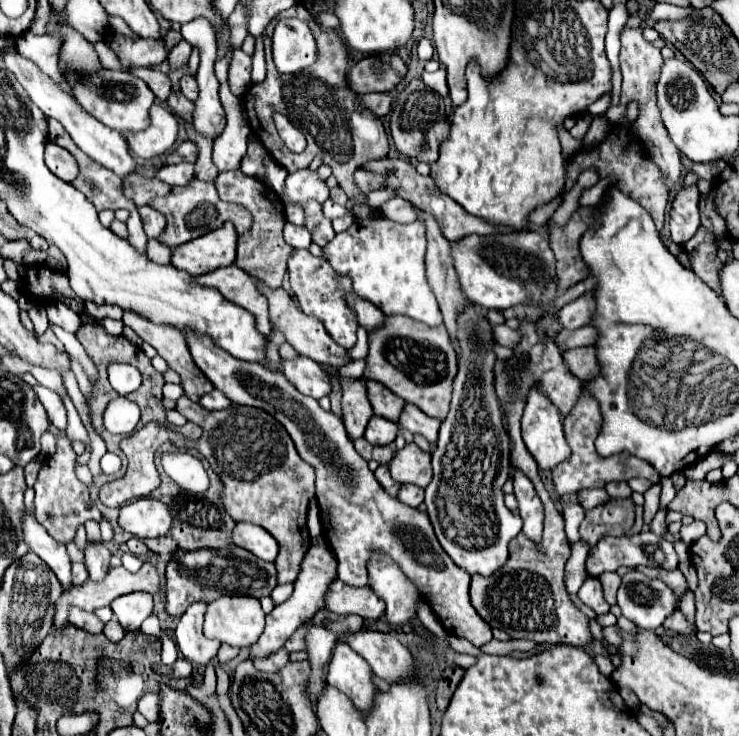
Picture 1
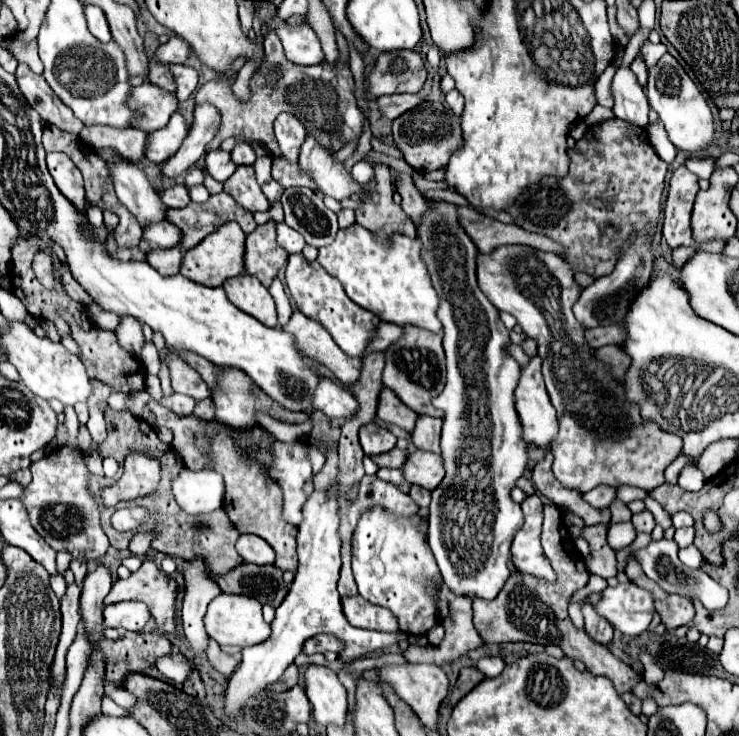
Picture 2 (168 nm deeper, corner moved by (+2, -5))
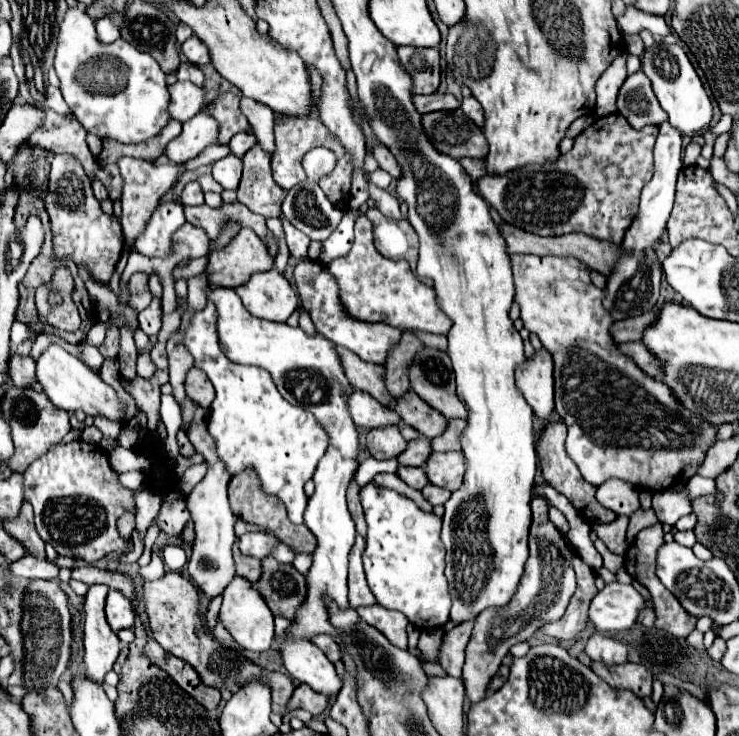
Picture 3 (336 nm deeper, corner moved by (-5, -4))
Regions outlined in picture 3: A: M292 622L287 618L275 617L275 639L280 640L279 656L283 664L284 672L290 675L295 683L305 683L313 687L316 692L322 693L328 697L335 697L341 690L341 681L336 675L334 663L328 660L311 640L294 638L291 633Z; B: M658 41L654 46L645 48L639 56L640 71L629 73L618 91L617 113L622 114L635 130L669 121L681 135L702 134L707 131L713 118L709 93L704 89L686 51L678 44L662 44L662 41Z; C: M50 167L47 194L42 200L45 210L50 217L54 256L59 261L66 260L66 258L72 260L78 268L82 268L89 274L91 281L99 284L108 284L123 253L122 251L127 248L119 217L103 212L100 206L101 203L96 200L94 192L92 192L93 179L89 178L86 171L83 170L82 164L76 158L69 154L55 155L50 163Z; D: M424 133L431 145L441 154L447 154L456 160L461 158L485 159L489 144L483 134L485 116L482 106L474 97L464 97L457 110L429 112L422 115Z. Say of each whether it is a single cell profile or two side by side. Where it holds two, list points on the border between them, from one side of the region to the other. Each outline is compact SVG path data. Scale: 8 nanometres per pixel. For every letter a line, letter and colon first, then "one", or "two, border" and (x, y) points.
A: one
B: two, border (641, 68), (641, 71), (651, 84), (652, 91), (659, 105), (669, 120)
C: one
D: two, border (460, 107), (471, 119), (482, 129)

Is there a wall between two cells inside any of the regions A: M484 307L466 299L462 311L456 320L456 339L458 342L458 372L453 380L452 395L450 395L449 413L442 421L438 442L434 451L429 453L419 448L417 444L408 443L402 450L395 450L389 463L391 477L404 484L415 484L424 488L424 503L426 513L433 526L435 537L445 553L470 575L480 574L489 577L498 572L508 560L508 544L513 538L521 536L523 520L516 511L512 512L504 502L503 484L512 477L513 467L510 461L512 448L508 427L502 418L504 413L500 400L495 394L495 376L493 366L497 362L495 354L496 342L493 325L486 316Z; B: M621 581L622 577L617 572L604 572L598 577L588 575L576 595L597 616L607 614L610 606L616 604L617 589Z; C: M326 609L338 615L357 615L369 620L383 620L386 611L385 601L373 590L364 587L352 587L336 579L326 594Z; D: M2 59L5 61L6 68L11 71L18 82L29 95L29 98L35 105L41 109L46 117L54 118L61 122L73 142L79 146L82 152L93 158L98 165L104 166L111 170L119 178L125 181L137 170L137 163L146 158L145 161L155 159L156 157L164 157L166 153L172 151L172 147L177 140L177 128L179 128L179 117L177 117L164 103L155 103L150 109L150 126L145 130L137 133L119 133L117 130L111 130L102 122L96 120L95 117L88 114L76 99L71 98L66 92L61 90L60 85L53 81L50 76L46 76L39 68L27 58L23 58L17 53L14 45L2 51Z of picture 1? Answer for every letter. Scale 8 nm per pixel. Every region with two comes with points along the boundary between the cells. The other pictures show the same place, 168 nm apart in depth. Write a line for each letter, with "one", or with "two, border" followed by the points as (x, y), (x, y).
A: two, border (432, 453), (432, 476), (424, 489)
B: two, border (598, 577), (602, 595), (610, 605)
C: one
D: two, border (124, 133), (124, 140), (129, 150), (139, 160)

